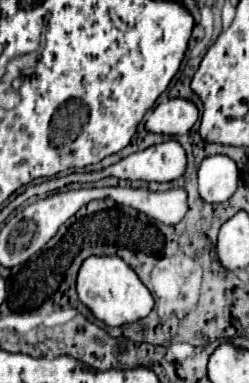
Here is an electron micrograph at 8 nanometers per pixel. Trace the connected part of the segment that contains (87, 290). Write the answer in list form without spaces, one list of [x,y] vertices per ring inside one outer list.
[[[90,256],[78,272],[78,298],[106,326],[124,326],[146,318],[154,306],[154,298],[140,282],[136,272],[118,260],[118,256]]]

